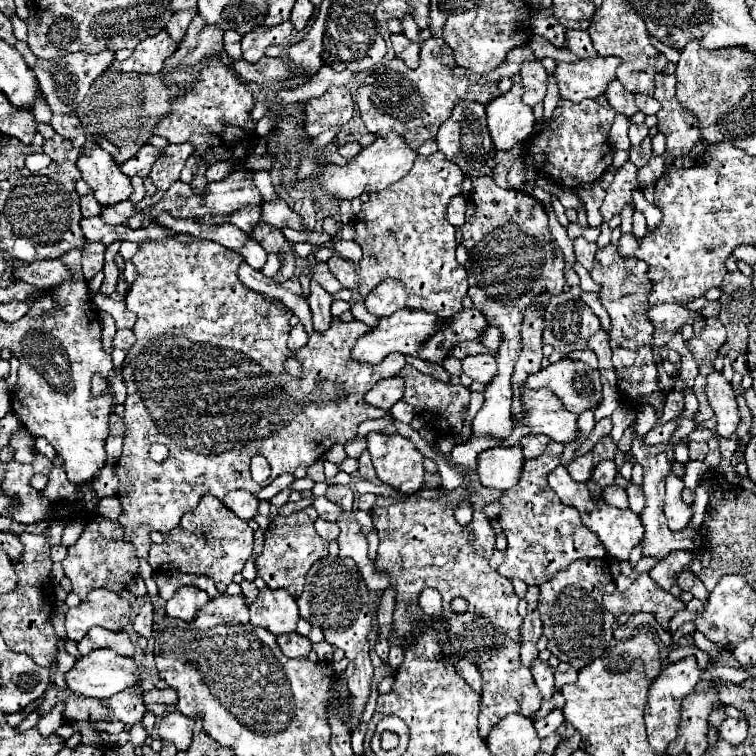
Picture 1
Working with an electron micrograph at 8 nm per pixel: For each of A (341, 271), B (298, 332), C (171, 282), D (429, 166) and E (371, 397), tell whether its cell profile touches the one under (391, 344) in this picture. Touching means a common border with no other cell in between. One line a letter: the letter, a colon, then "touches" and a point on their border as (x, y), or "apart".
A: apart
B: apart
C: touches (367, 361)
D: touches (426, 311)
E: apart

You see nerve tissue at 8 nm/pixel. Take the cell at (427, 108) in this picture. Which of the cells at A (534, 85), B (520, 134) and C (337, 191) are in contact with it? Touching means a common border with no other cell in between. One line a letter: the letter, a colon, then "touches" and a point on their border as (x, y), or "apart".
A: touches (524, 60)
B: touches (492, 99)
C: touches (402, 139)

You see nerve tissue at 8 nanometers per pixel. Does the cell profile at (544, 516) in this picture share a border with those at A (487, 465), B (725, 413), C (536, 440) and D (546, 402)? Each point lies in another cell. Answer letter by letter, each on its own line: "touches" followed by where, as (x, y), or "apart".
A: touches (518, 478)
B: apart
C: touches (540, 454)
D: touches (557, 441)

